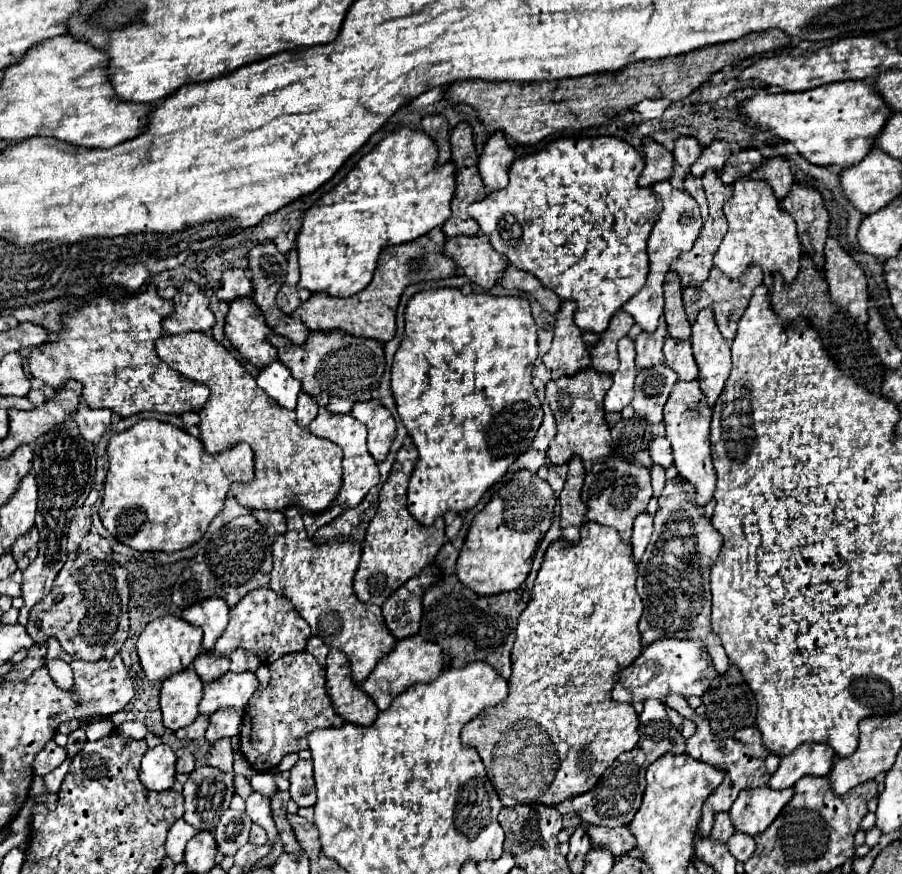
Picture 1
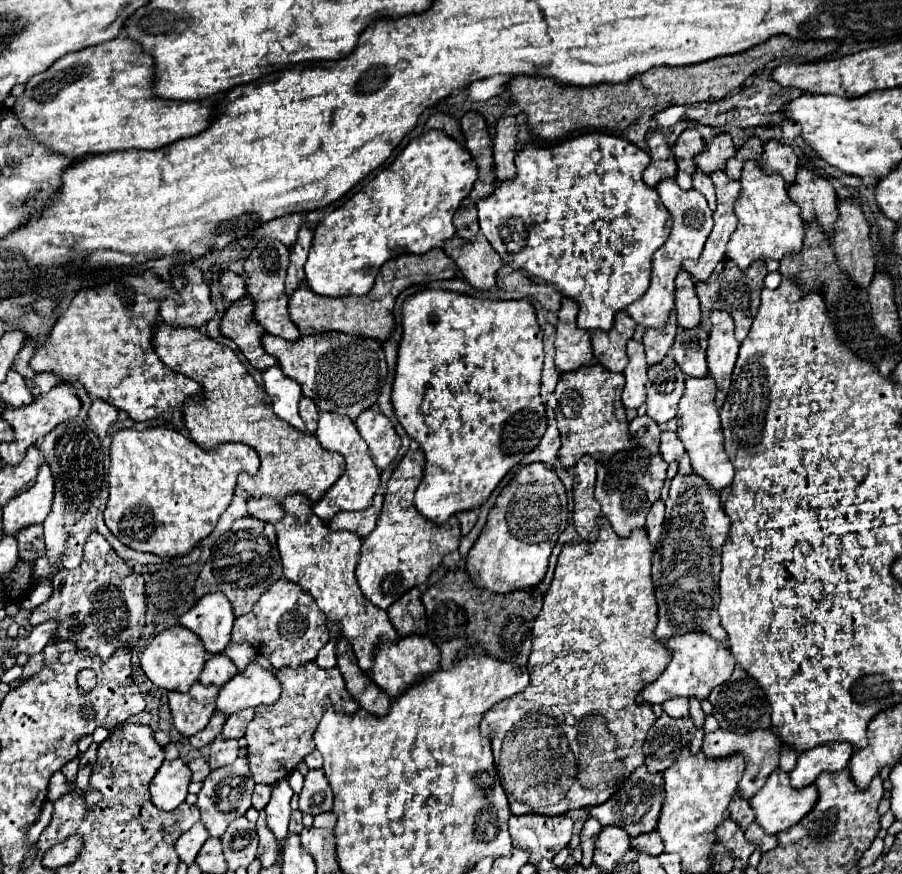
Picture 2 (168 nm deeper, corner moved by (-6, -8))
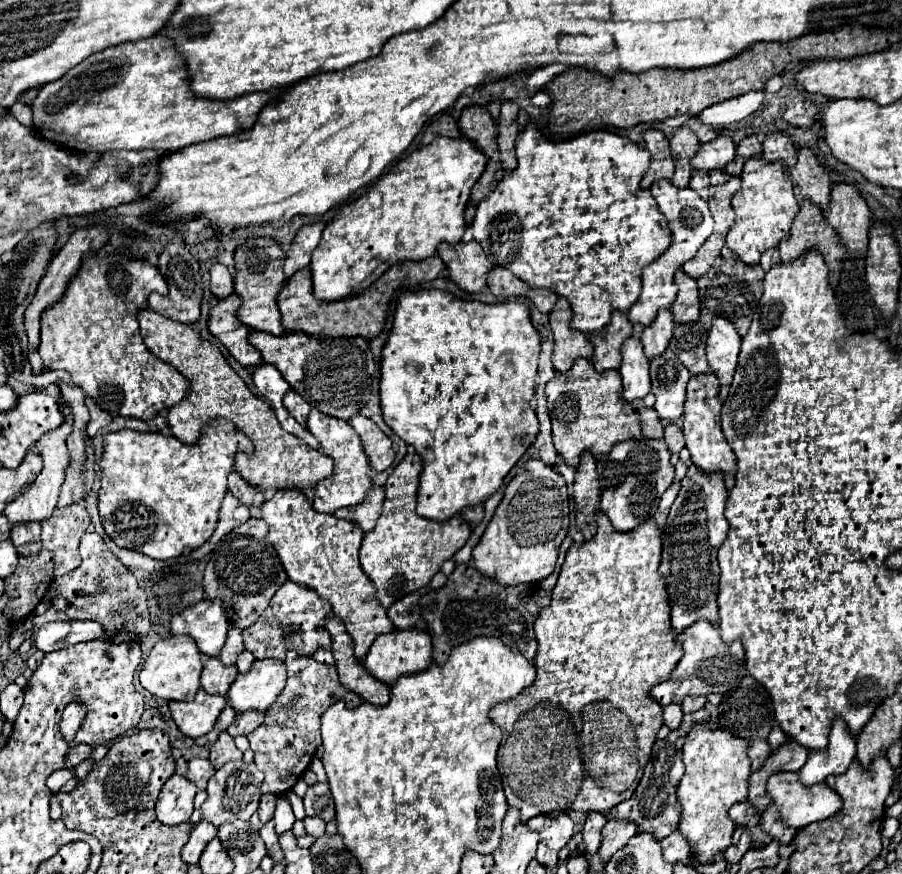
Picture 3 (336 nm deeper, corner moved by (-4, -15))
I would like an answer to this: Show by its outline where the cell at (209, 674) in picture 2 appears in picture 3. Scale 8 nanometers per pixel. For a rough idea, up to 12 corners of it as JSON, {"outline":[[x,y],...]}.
{"outline":[[208,658],[202,670],[202,688],[226,696],[236,680],[236,666]]}

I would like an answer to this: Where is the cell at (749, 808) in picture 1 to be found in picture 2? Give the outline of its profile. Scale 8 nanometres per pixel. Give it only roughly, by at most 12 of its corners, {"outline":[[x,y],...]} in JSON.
{"outline":[[776,769],[750,799],[772,835],[796,825],[818,801],[816,787],[794,789]]}

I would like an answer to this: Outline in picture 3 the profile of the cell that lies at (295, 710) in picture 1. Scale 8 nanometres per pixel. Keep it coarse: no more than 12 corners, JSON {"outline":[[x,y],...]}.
{"outline":[[288,652],[280,700],[248,734],[262,794],[284,794],[334,702],[362,704],[334,666]]}

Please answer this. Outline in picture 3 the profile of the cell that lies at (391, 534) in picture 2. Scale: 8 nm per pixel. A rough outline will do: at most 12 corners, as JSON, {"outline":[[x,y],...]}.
{"outline":[[422,458],[386,480],[360,566],[390,608],[424,588],[470,536],[414,512]]}

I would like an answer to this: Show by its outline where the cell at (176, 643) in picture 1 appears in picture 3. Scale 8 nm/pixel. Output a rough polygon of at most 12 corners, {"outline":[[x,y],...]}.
{"outline":[[182,634],[158,640],[140,684],[164,700],[192,700],[202,652]]}

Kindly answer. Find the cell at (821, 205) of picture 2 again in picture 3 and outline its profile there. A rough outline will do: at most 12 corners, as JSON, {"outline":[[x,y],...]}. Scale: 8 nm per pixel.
{"outline":[[812,150],[790,170],[796,198],[830,204],[830,180]]}

